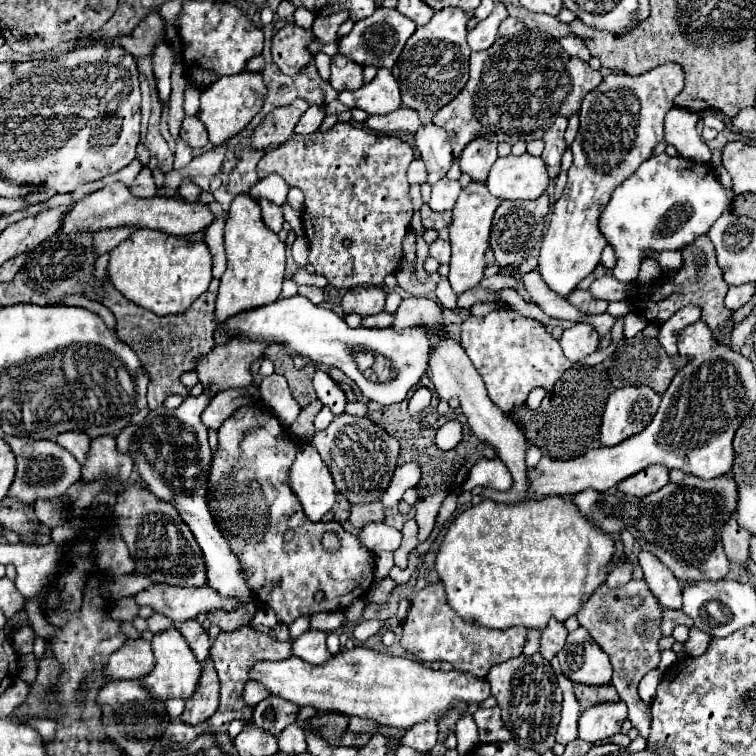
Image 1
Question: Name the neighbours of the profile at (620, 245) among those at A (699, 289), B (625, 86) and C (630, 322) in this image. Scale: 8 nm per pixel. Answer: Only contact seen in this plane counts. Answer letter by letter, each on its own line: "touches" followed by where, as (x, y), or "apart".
A: touches (693, 240)
B: touches (611, 196)
C: apart

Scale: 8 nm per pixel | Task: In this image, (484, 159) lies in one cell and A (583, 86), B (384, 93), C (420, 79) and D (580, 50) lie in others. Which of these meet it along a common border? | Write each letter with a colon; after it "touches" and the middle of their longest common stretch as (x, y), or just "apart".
A: touches (474, 139)
B: apart
C: apart
D: apart

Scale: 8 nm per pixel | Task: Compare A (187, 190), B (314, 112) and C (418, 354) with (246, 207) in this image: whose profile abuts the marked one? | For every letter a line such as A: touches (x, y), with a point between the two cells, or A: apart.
A: apart
B: apart
C: touches (248, 308)

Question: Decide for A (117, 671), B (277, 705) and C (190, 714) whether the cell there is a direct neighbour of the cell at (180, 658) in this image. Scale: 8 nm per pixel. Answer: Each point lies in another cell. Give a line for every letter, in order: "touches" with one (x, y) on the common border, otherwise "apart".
A: touches (154, 661)
B: apart
C: touches (197, 682)

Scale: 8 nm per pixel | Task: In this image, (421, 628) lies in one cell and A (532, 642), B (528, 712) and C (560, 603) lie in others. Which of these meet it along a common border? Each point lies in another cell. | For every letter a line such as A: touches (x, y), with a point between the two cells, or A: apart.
A: touches (525, 640)
B: touches (501, 662)
C: touches (470, 621)

